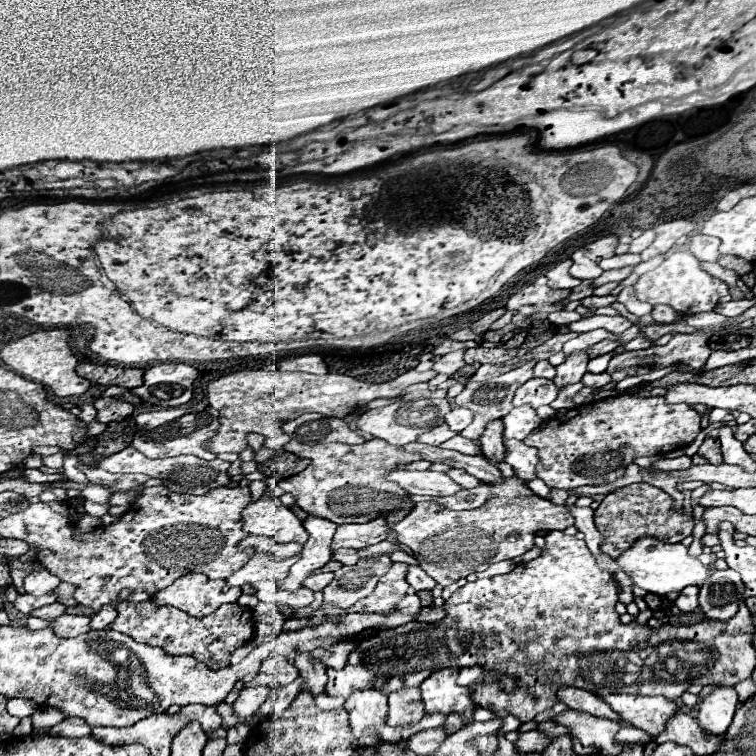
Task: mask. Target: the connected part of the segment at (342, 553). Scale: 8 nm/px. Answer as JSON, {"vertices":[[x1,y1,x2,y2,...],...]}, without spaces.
{"vertices":[[337,549,333,551,333,559,343,565,355,565,355,561,359,561,359,555,355,549]]}

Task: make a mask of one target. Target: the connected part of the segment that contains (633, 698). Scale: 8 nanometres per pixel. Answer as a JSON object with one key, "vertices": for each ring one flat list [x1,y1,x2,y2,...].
{"vertices":[[611,693,601,697,623,721,657,735,665,721,675,713,677,705,665,697,643,697,629,693]]}

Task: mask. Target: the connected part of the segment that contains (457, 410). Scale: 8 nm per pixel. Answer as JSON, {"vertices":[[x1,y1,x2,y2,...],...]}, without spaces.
{"vertices":[[453,407,451,413,445,417,445,423,455,431,461,433,473,421,473,411,467,407]]}

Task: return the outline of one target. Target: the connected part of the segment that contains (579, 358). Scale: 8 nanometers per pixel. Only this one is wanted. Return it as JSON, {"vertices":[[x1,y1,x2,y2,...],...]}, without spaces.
{"vertices":[[587,349,575,351,573,355,567,355,565,363,561,363,557,367,557,375,555,375,553,383,557,387,563,387,563,385,569,385,569,383,581,381,581,377,587,371,587,361,589,361,589,351]]}

